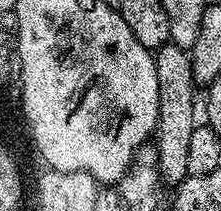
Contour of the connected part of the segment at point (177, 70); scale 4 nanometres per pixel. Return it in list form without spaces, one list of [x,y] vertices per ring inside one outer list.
[[[174,44],[163,45],[155,50],[152,58],[154,84],[158,87],[158,123],[154,134],[154,144],[158,151],[160,176],[169,186],[175,187],[188,176],[186,158],[190,135],[194,135],[196,118],[196,92],[198,86],[192,74],[192,58],[189,50]]]

